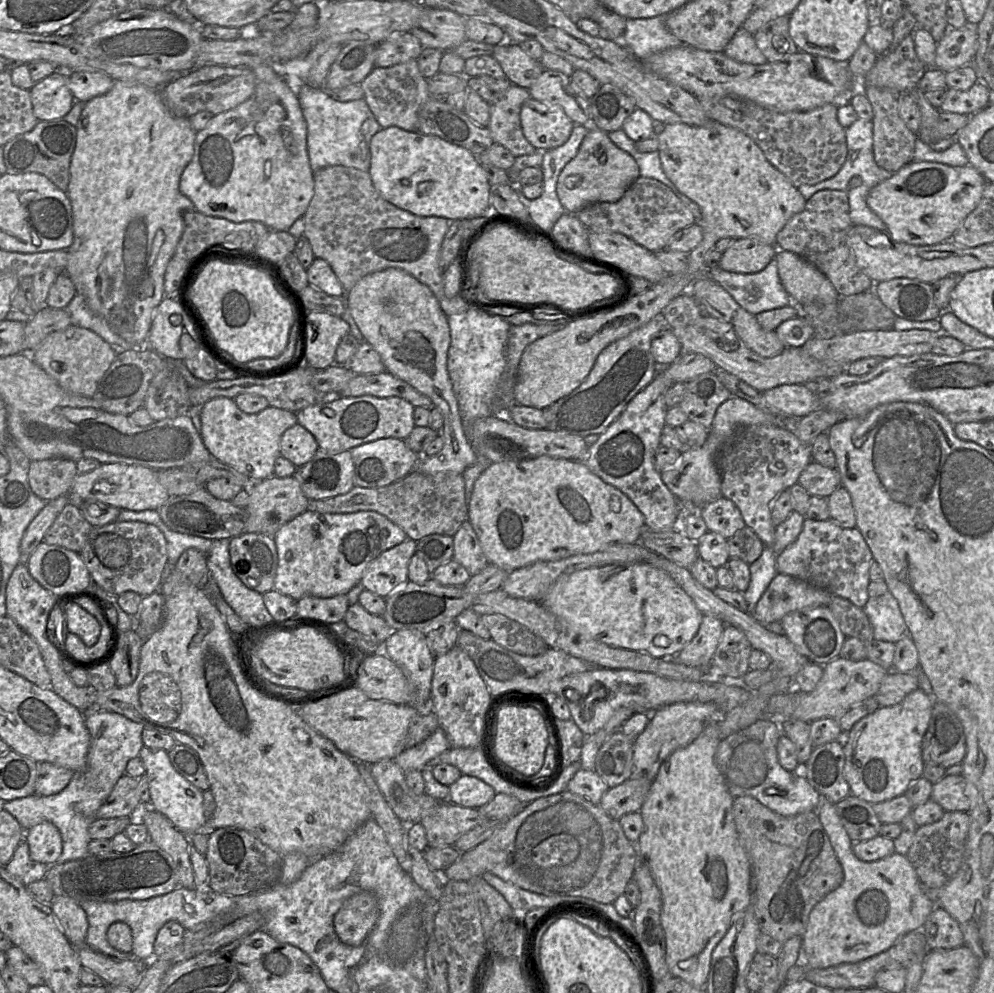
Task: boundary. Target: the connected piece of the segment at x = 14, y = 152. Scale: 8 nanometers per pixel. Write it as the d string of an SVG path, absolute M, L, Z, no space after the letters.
M64 119L39 121L31 131L14 137L3 146L4 164L8 173L11 174L40 173L51 180L60 190L66 192L75 145L75 126Z

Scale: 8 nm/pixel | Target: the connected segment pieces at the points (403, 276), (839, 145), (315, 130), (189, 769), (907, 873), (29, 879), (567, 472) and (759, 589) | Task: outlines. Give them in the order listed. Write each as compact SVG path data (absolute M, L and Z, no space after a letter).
M387 268L385 270L370 273L370 274L362 277L353 286L353 288L351 290L349 290L348 292L345 293L344 301L345 301L345 307L347 307L348 310L350 311L356 325L358 326L359 330L361 331L361 333L364 337L364 340L367 343L369 343L375 349L375 351L380 355L381 360L385 366L385 371L392 374L393 376L403 380L404 382L406 382L407 384L409 384L413 388L415 388L418 392L420 392L421 394L428 397L431 400L433 406L436 407L440 411L440 413L443 417L443 427L440 431L440 435L442 435L443 441L444 441L443 448L437 454L435 454L433 456L425 457L425 456L421 455L421 458L420 458L419 462L417 463L416 469L425 474L436 474L439 472L463 473L466 468L473 465L477 461L478 456L474 452L472 447L470 446L470 444L465 436L464 425L462 423L462 418L461 418L461 414L459 411L457 398L453 392L452 383L451 383L451 380L449 378L449 374L447 371L447 353L448 353L448 349L449 349L449 345L450 345L450 330L449 330L447 316L442 311L442 309L439 305L439 302L436 299L436 297L434 296L434 294L430 291L430 289L426 285L424 285L423 283L418 281L416 278L414 278L412 275L408 274L407 272L405 272L401 269L398 269L398 268Z
M734 96L698 98L707 117L742 131L762 150L766 159L797 188L835 176L847 157L845 128L837 119L837 105L825 104L804 112L780 113Z
M307 84L296 87L297 96L307 123L307 150L313 173L329 166L346 166L361 171L370 167L370 140L382 129L364 99L340 102L333 99L330 92L324 88L313 88Z
M176 743L168 752L173 768L198 789L209 790L209 782L201 760L195 750L187 745Z
M821 795L813 811L819 815L843 868L843 881L809 915L801 937L801 966L824 969L856 963L888 950L905 934L921 930L937 905L921 885L908 857L894 852L877 861L862 861L853 852L854 842L841 823L835 804Z
M21 841L11 860L4 866L8 873L18 878L25 886L45 878L50 866L30 858L29 846Z
M550 456L490 463L476 479L467 507L468 521L488 564L507 572L539 561L591 554L614 543L636 544L645 530L643 514L620 490L604 482L581 461Z
M765 546L762 554L751 564L750 582L743 596L748 604L748 612L752 613L755 605L777 574L776 569L777 552L773 547Z

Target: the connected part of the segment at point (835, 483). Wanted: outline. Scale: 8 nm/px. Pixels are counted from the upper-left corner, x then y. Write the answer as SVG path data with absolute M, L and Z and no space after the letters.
M810 462L799 476L798 482L810 496L826 498L839 486L841 479L836 468L827 468Z

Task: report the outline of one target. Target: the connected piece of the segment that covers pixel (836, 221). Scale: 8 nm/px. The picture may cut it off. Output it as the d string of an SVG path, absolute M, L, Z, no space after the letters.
M839 190L818 191L806 200L804 210L792 216L778 232L775 246L814 265L829 279L840 297L858 294L874 289L875 283L859 269L846 243L846 233L852 225L847 194Z

